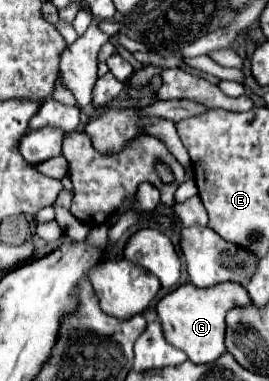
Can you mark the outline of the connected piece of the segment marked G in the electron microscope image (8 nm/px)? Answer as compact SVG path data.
M192 283L180 285L156 305L164 335L170 345L184 351L192 363L210 363L226 353L226 313L234 307L250 305L248 291L238 283L222 283L210 289L198 289Z

